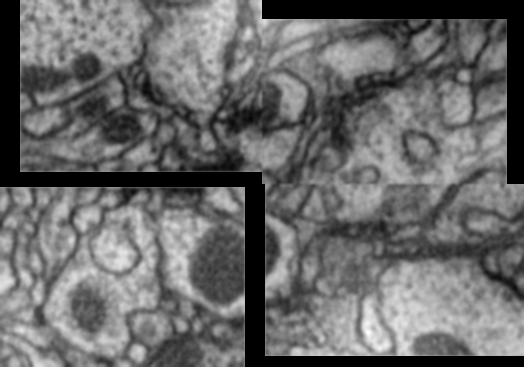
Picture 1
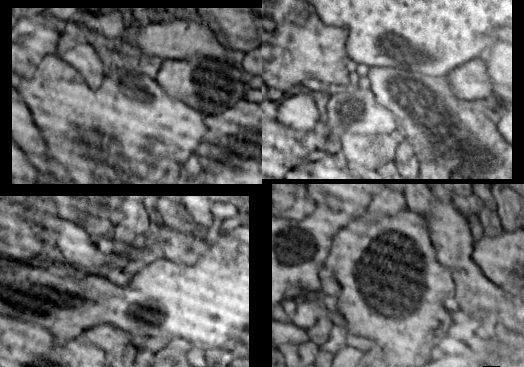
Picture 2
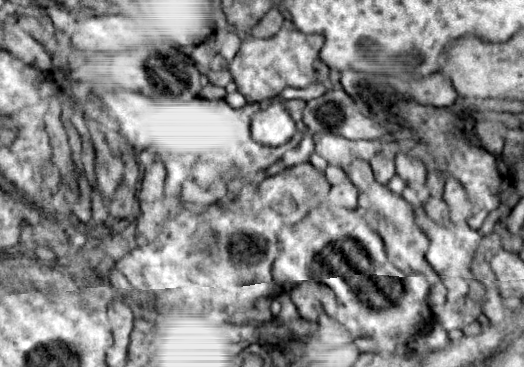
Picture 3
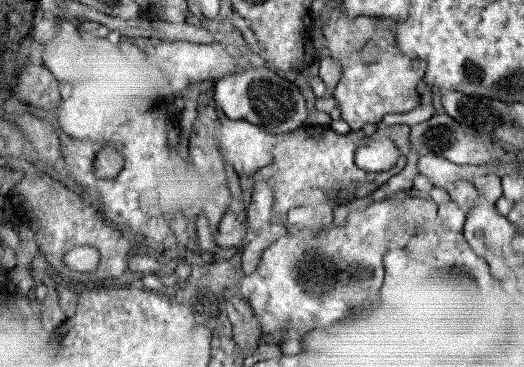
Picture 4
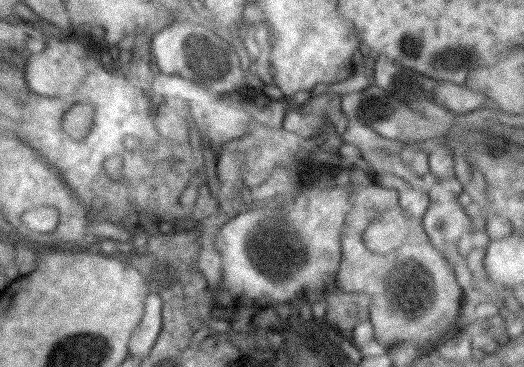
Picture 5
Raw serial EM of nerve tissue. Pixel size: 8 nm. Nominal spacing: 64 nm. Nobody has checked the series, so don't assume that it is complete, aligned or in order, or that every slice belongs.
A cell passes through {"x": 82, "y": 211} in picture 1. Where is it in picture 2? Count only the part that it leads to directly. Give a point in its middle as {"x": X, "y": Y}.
{"x": 386, "y": 205}

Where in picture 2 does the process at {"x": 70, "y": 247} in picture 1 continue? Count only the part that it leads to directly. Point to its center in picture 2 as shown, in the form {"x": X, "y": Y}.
{"x": 451, "y": 233}

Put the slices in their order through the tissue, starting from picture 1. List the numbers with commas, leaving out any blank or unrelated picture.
1, 5, 4, 3, 2

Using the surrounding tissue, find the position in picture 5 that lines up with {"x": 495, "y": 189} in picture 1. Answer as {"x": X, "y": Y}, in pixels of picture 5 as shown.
{"x": 25, "y": 189}

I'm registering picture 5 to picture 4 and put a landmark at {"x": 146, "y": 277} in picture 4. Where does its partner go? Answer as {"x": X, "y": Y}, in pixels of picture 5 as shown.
{"x": 104, "y": 242}

